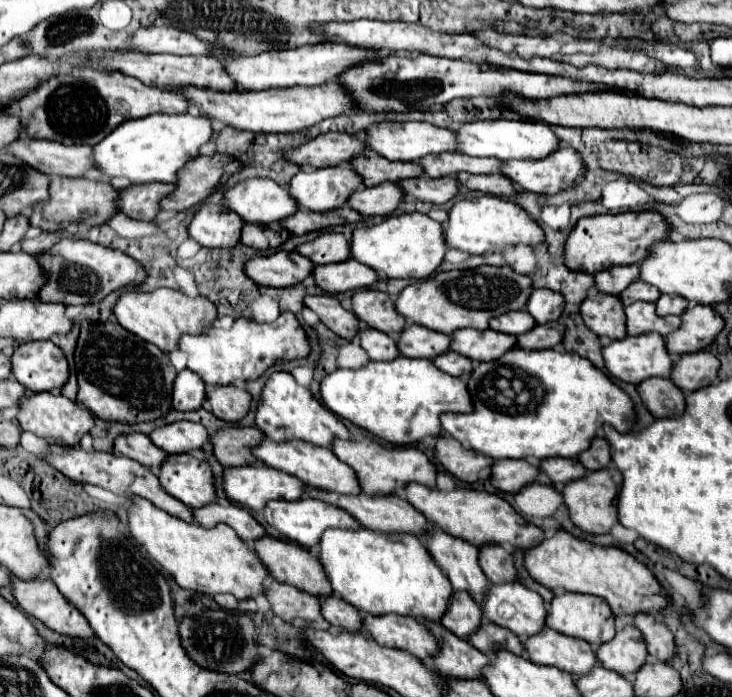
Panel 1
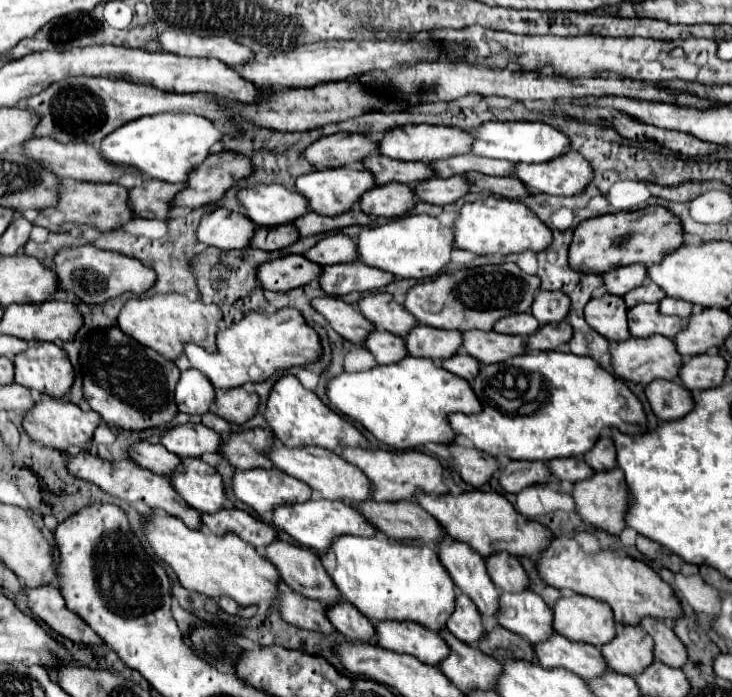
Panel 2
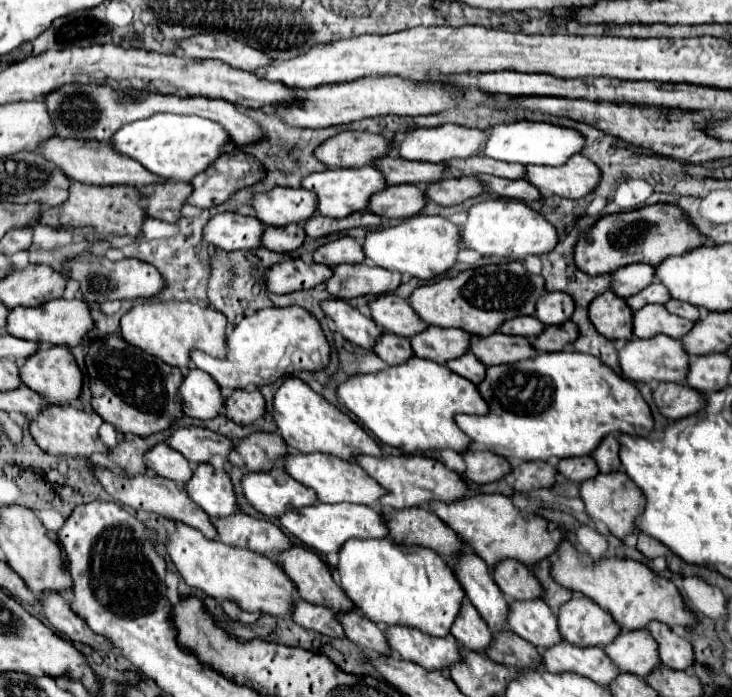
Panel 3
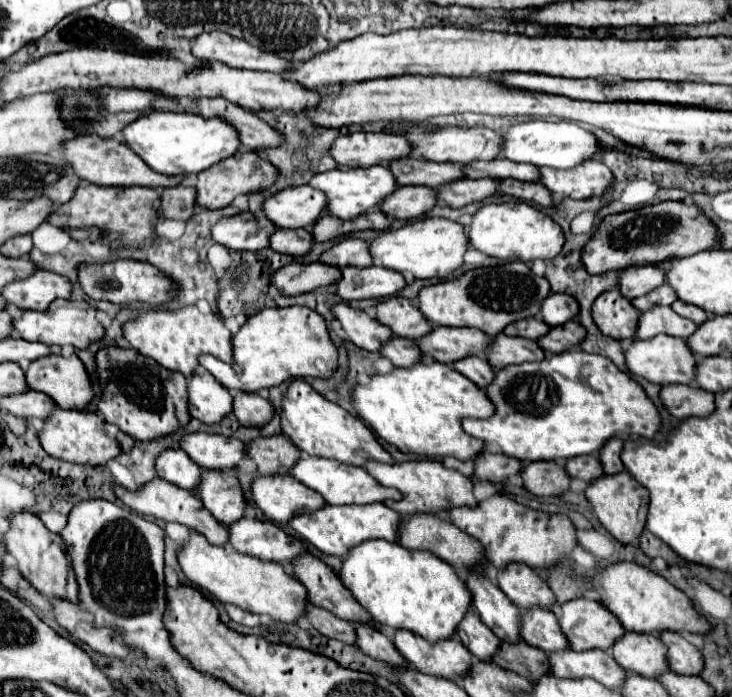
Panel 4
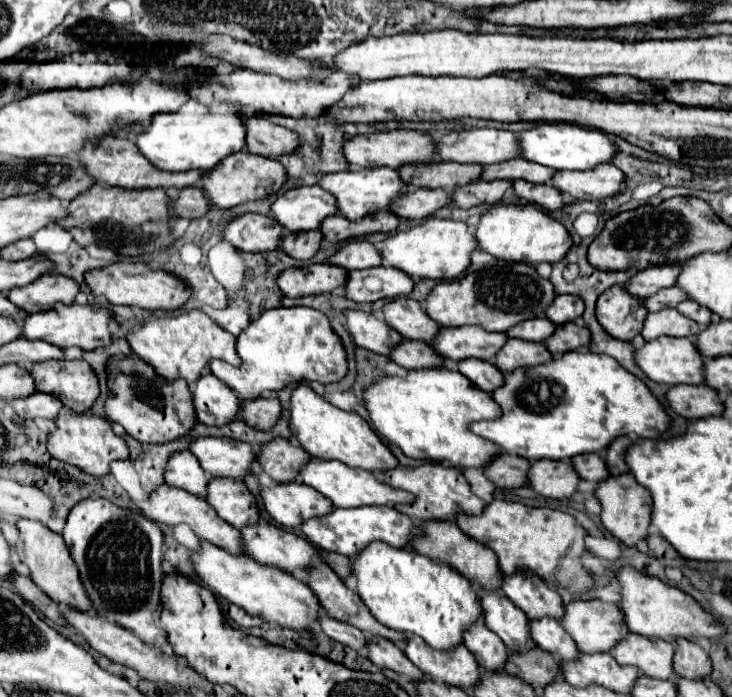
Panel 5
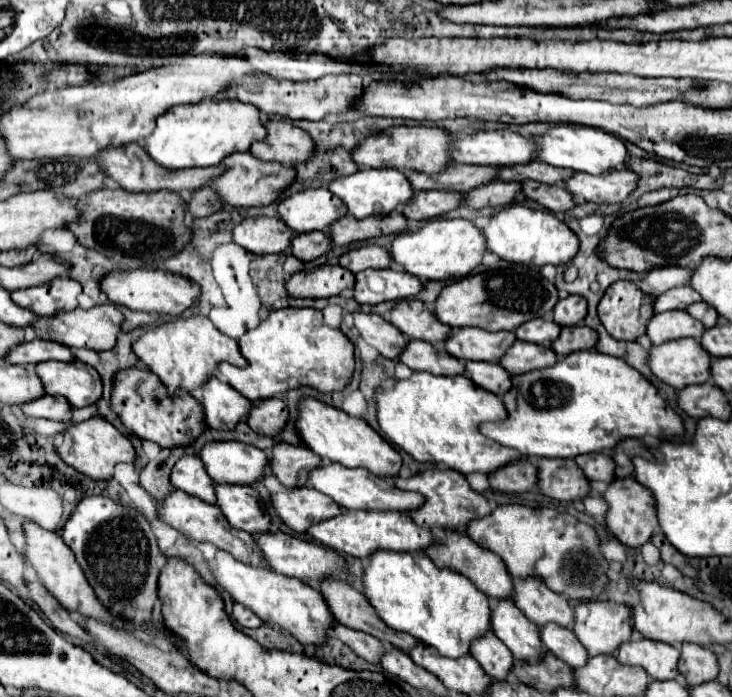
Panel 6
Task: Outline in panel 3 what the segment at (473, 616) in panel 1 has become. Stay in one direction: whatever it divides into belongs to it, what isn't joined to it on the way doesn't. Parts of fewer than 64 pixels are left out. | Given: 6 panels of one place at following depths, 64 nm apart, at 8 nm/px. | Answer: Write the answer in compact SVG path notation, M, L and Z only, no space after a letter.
M464 600L462 610L452 626L452 636L468 650L474 652L486 652L488 644L492 644L492 632L482 620L482 616L476 612L476 608L470 604L470 600Z

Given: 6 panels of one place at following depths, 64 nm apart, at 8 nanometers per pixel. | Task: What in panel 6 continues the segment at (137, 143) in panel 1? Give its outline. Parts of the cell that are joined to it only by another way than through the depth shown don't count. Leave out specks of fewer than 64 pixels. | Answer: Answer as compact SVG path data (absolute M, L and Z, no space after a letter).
M202 100L198 104L176 106L160 114L154 132L146 138L148 154L164 168L218 166L234 152L248 152L250 144L266 138L266 128L258 108L238 100Z

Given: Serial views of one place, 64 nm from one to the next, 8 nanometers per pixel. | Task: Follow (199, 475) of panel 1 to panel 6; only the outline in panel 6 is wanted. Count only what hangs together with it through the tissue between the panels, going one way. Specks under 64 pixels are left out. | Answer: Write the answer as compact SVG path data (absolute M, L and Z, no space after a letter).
M218 484L216 486L218 506L228 522L248 534L270 532L270 514L260 506L260 496L252 486L240 484Z

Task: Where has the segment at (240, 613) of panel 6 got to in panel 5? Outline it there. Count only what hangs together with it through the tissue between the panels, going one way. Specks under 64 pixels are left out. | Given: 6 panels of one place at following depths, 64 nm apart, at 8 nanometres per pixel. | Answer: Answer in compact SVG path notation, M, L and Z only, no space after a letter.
M230 606L230 618L240 626L240 628L252 628L252 626L260 626L262 624L262 620L258 618L258 616L250 616L248 612L244 612L242 608L238 608L238 606Z

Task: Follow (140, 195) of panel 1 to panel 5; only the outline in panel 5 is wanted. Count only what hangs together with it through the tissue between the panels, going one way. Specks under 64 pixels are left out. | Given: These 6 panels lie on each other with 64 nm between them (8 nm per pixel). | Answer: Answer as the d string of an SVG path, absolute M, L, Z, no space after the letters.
M190 186L190 188L180 190L180 194L172 202L172 206L174 206L176 216L190 218L190 220L204 216L212 208L210 200L206 198L204 188L200 188L200 186Z

